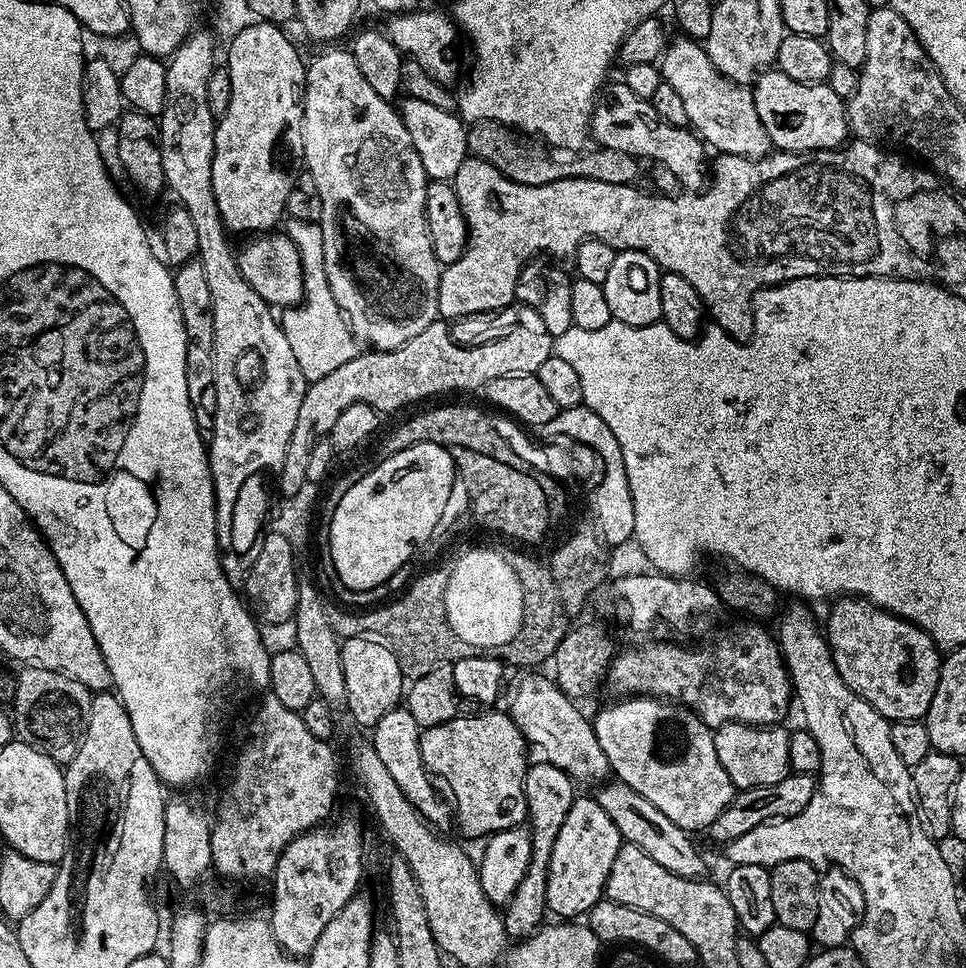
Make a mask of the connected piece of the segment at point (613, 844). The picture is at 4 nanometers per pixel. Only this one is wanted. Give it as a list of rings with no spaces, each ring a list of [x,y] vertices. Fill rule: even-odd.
[[[577,795],[548,856],[548,867],[543,877],[547,911],[551,915],[553,912],[558,916],[556,918],[580,918],[588,913],[604,896],[606,878],[610,874],[610,866],[614,866],[621,843],[618,826],[610,822],[610,814],[602,810],[599,799]]]

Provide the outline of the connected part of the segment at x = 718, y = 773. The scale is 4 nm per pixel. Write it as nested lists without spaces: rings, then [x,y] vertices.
[[[624,698],[616,703],[620,704],[612,704],[609,708],[602,709],[597,716],[594,716],[598,746],[602,746],[602,750],[608,759],[608,767],[614,773],[614,776],[616,774],[615,779],[619,783],[630,786],[636,793],[642,794],[642,798],[646,798],[646,802],[658,806],[658,810],[662,810],[662,814],[666,814],[666,818],[670,818],[670,822],[677,824],[683,832],[696,834],[699,828],[700,831],[707,830],[710,822],[714,822],[714,818],[718,818],[718,814],[722,814],[722,810],[732,801],[734,795],[730,777],[726,775],[726,770],[722,770],[722,762],[718,762],[718,754],[714,750],[713,729],[709,728],[707,724],[703,724],[692,709],[684,707],[679,702],[665,702],[660,698]]]

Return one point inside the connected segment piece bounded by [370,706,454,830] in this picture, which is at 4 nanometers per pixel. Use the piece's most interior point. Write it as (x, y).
(396, 736)

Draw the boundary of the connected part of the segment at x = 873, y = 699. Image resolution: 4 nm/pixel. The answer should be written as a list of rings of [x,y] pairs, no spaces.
[[[840,598],[835,601],[828,616],[826,639],[832,652],[832,661],[846,686],[858,694],[879,716],[893,720],[923,720],[934,702],[934,690],[940,681],[942,652],[938,645],[911,620],[895,616],[887,608],[863,598]]]

